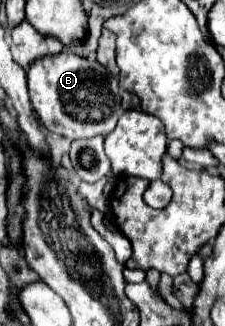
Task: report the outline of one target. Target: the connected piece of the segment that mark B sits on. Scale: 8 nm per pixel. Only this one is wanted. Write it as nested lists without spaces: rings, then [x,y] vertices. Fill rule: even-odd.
[[[67,51],[55,53],[51,57],[39,57],[27,67],[27,85],[33,111],[41,123],[51,131],[67,139],[89,139],[95,135],[107,135],[115,129],[117,119],[121,117],[121,95],[119,79],[107,75],[97,81],[89,73],[91,61]]]

